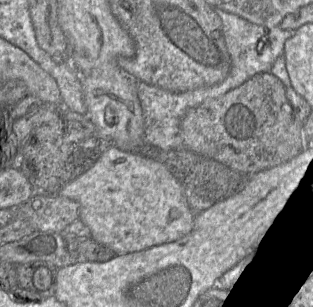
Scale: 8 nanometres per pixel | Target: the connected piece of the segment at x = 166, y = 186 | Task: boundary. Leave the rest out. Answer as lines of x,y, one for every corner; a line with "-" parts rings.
116,146
104,151
91,168
64,186
58,195
79,204
79,219
90,229
91,238
113,250
116,255
176,241
192,230
196,215
189,207
183,185
163,163

